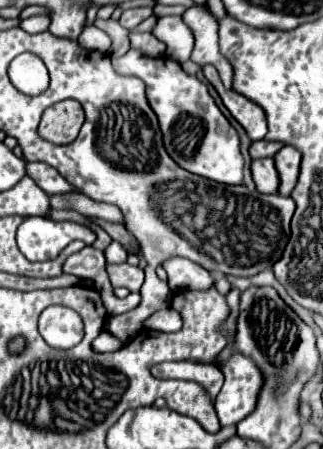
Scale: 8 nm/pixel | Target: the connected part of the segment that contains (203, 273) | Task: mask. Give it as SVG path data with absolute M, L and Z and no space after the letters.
M171 258L165 264L167 276L169 276L169 288L171 290L209 290L215 284L215 278L211 272L201 268L199 264L193 264L185 258Z

